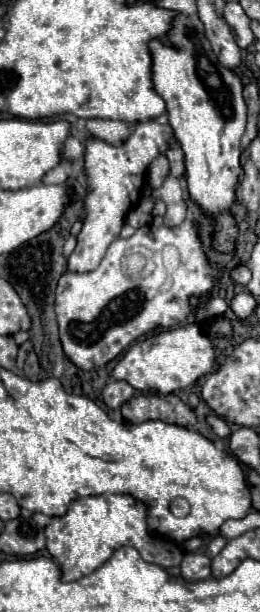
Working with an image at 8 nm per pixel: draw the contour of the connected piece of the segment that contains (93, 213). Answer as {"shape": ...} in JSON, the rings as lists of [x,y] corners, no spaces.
{"shape":[[[144,121],[136,123],[134,131],[122,145],[110,145],[98,137],[86,139],[86,153],[84,153],[84,171],[88,181],[88,191],[84,199],[84,217],[82,229],[78,233],[78,245],[68,259],[68,271],[86,273],[94,271],[102,261],[108,245],[118,239],[120,229],[124,225],[126,213],[140,201],[146,181],[146,169],[154,157],[164,155],[168,147],[178,147],[172,127],[160,125],[158,121]]]}

